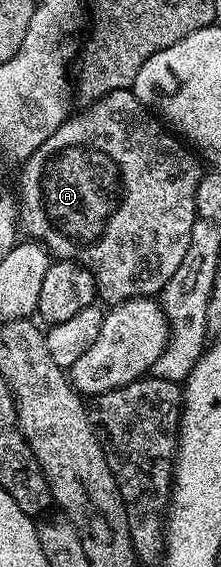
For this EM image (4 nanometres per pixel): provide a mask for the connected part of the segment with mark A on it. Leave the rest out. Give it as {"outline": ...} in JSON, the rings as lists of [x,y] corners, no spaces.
{"outline":[[[121,88],[108,94],[102,100],[93,101],[87,108],[90,108],[87,112],[67,118],[58,127],[56,134],[52,134],[52,138],[48,138],[48,142],[41,144],[21,165],[22,173],[18,176],[18,192],[16,191],[18,222],[21,231],[25,235],[27,232],[30,235],[27,237],[31,241],[41,244],[51,257],[74,260],[77,264],[83,264],[94,275],[94,284],[98,288],[97,299],[107,300],[107,305],[113,306],[123,304],[126,300],[157,297],[162,287],[172,278],[172,274],[176,274],[180,262],[184,262],[184,254],[188,254],[188,242],[192,242],[192,226],[198,219],[196,186],[200,186],[200,178],[204,175],[203,165],[199,157],[177,135],[169,136],[161,128],[163,125],[134,97],[133,91]]]}

